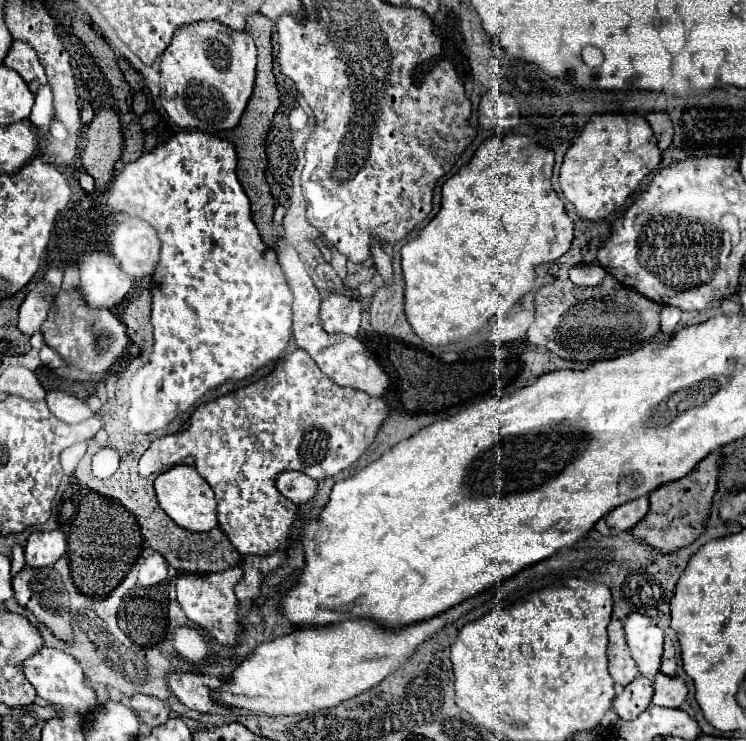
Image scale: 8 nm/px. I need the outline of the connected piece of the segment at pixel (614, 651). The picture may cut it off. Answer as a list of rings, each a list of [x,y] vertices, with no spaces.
[[[612,619],[608,625],[608,637],[610,637],[610,645],[608,645],[610,675],[614,677],[614,681],[618,685],[626,687],[628,683],[632,683],[638,677],[638,667],[630,655],[626,639],[624,639],[624,621]]]

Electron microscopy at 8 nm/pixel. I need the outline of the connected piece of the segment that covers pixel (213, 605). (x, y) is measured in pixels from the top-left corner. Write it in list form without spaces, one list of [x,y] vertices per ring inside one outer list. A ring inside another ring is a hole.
[[[240,567],[227,569],[226,571],[206,574],[188,574],[178,577],[176,581],[176,593],[178,593],[178,603],[182,611],[192,619],[196,625],[204,627],[218,645],[222,647],[236,647],[244,627],[238,621],[238,599],[234,595],[236,583],[242,579],[242,569]]]

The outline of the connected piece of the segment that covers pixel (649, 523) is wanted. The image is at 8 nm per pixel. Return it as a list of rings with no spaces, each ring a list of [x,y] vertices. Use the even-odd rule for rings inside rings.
[[[712,453],[706,459],[702,459],[702,463],[698,463],[698,467],[688,477],[678,479],[674,483],[666,483],[666,485],[658,487],[658,491],[652,491],[650,493],[650,511],[638,525],[634,525],[632,533],[638,539],[652,545],[654,549],[658,549],[660,553],[670,553],[670,551],[676,551],[676,549],[692,543],[700,535],[704,521],[708,517],[708,511],[712,505],[712,495],[716,493],[718,477],[722,471],[720,459],[722,459],[722,453]]]

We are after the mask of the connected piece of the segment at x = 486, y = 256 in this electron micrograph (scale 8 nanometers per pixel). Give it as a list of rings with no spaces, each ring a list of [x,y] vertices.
[[[506,134],[490,137],[476,149],[474,157],[470,159],[468,165],[464,165],[456,175],[452,175],[444,185],[442,185],[442,207],[438,211],[438,215],[422,229],[422,233],[414,239],[408,241],[402,247],[402,277],[406,283],[404,289],[404,313],[408,323],[412,325],[414,333],[428,345],[434,347],[444,347],[450,343],[458,343],[464,341],[468,337],[472,337],[474,333],[478,333],[492,317],[496,315],[506,315],[528,291],[532,291],[534,283],[536,283],[536,265],[546,263],[546,261],[554,261],[558,257],[562,257],[574,237],[574,225],[572,219],[566,215],[564,211],[564,203],[558,199],[556,191],[552,189],[552,167],[554,167],[554,153],[550,149],[542,149],[536,143],[532,143],[528,137],[524,135]]]

